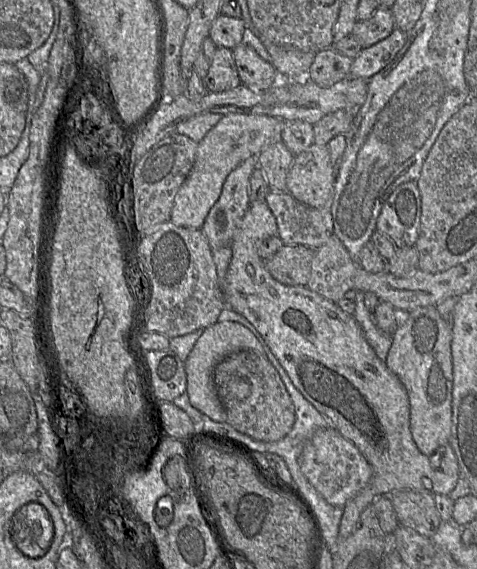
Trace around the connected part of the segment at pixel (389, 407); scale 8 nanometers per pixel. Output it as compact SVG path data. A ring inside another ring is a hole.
M265 201L261 202L251 202L249 208L247 209L245 215L243 216L238 228L236 229L232 240L230 242L230 247L232 250L231 261L226 273L226 277L223 281L223 295L226 306L229 306L234 311L243 315L262 335L271 351L278 359L281 366L284 368L289 378L291 379L294 386L298 391L304 396L304 398L310 402L318 411L325 417L330 423L331 427L335 428L341 433L341 435L349 440L365 457L367 462L372 468L372 477L367 483L367 485L361 489L350 501L348 501L343 507L343 515L339 525L338 533L338 544L339 540L345 540L355 529L362 512L380 496L390 496L394 491L402 490L413 490L419 492L426 492L430 494L441 494L448 495L456 486L458 479L461 477L460 470L458 466L458 461L455 453L450 452L450 447L440 447L436 451L440 451L441 464L439 468L432 468L428 456L422 454L417 448L411 434L410 430L410 405L407 391L399 380L399 378L393 374L387 367L386 362L380 360L372 347L368 344L364 337L363 331L354 318L354 315L348 314L343 311L336 303L324 298L323 296L313 292L306 286L288 286L284 285L277 280L275 280L265 265L265 260L263 260L258 254L258 247L261 241L269 236L274 236L278 234L278 226L276 218L271 212L269 206Z

